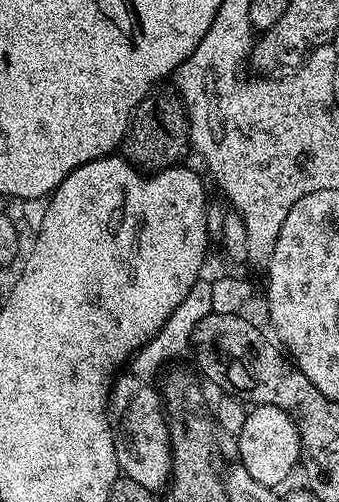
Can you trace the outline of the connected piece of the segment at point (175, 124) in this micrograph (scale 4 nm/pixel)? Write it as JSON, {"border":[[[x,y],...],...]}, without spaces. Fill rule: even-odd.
{"border":[[[153,91],[144,102],[132,112],[132,122],[124,132],[122,156],[141,171],[159,171],[179,166],[180,161],[190,153],[188,136],[188,110],[183,97],[176,91],[160,93]]]}

